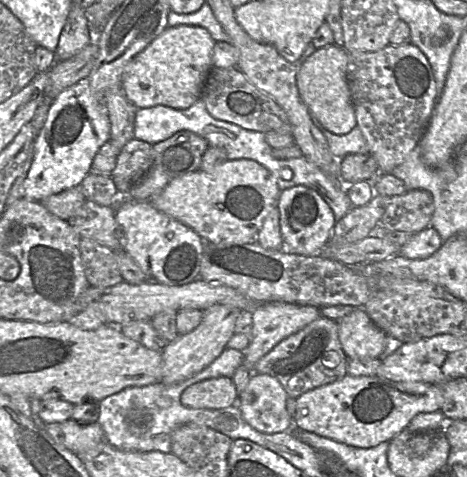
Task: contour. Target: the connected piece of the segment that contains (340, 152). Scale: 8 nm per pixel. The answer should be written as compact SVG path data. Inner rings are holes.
M314 117L312 122L325 136L331 153L337 159L342 159L348 154L369 154L369 148L358 126L347 134L336 135L326 130Z

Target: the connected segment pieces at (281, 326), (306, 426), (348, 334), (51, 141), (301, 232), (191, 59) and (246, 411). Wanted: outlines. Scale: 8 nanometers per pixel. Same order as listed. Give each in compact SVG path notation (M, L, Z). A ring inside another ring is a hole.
M287 303L258 304L252 311L251 342L244 351L243 365L253 372L255 364L279 342L321 316L320 308Z
M376 376L344 377L309 390L296 398L294 427L358 448L389 442L420 413L441 411L444 397L439 386L422 382L393 382Z
M356 308L337 322L339 340L347 359L380 358L389 336L372 322L363 308Z
M87 81L64 89L52 102L46 122L34 142L34 158L24 181L25 198L41 202L50 195L81 186L90 173L92 162L101 146L110 140L111 125L106 105L100 101Z
M302 185L282 190L277 201L282 250L298 255L318 254L329 242L336 224L334 214L325 200L313 189Z
M167 27L126 65L122 75L122 89L126 98L138 109L156 105L189 108L201 99L204 84L213 68L214 45L215 41L203 27Z
M253 373L237 405L242 417L255 430L274 434L290 431L293 420L287 409L288 395L274 377Z

